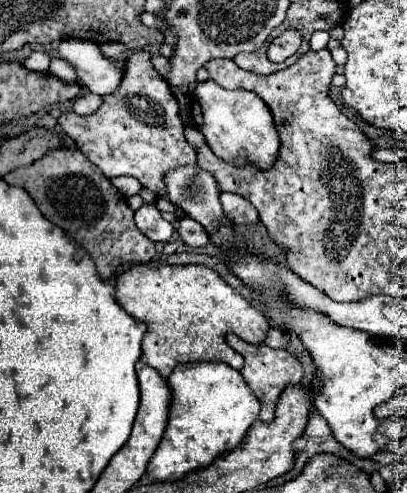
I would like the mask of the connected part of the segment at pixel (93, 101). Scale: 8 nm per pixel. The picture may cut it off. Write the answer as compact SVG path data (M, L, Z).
M85 92L73 100L73 112L77 112L77 114L93 114L99 106L101 106L101 98L95 94L89 94L89 92Z

